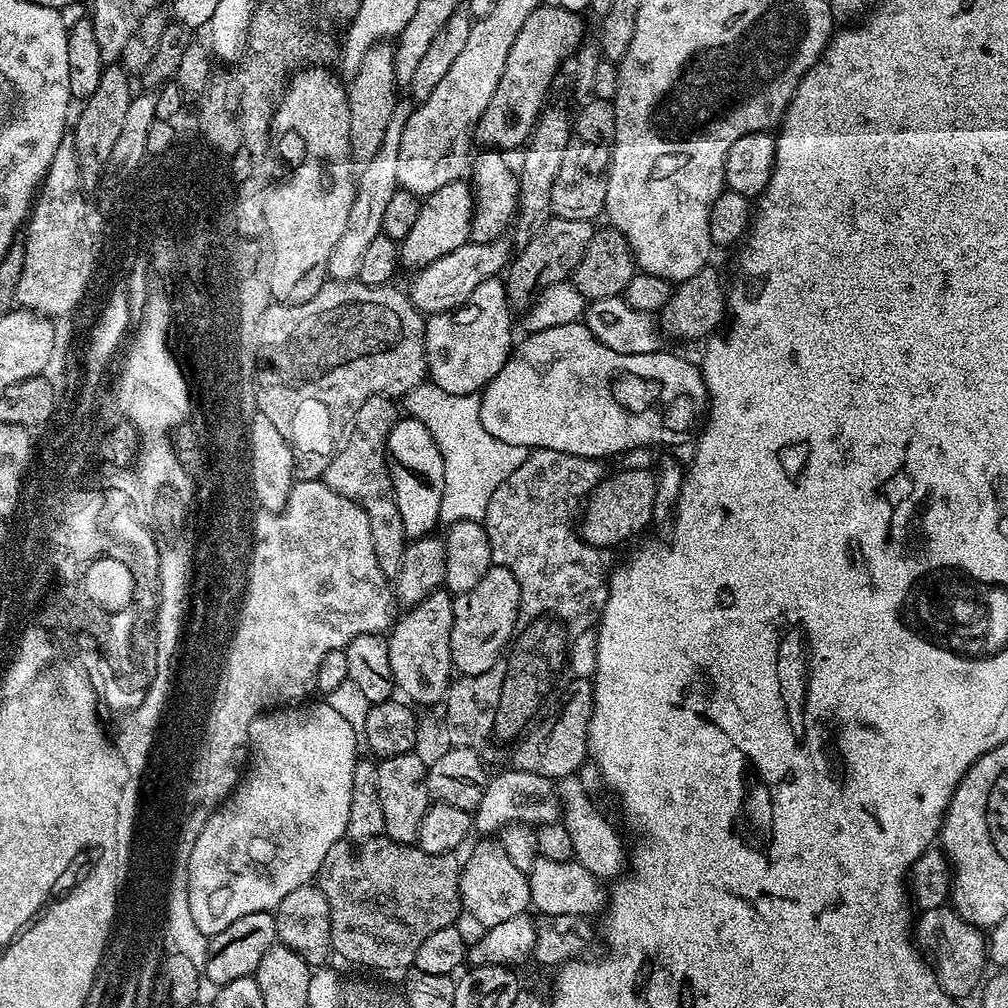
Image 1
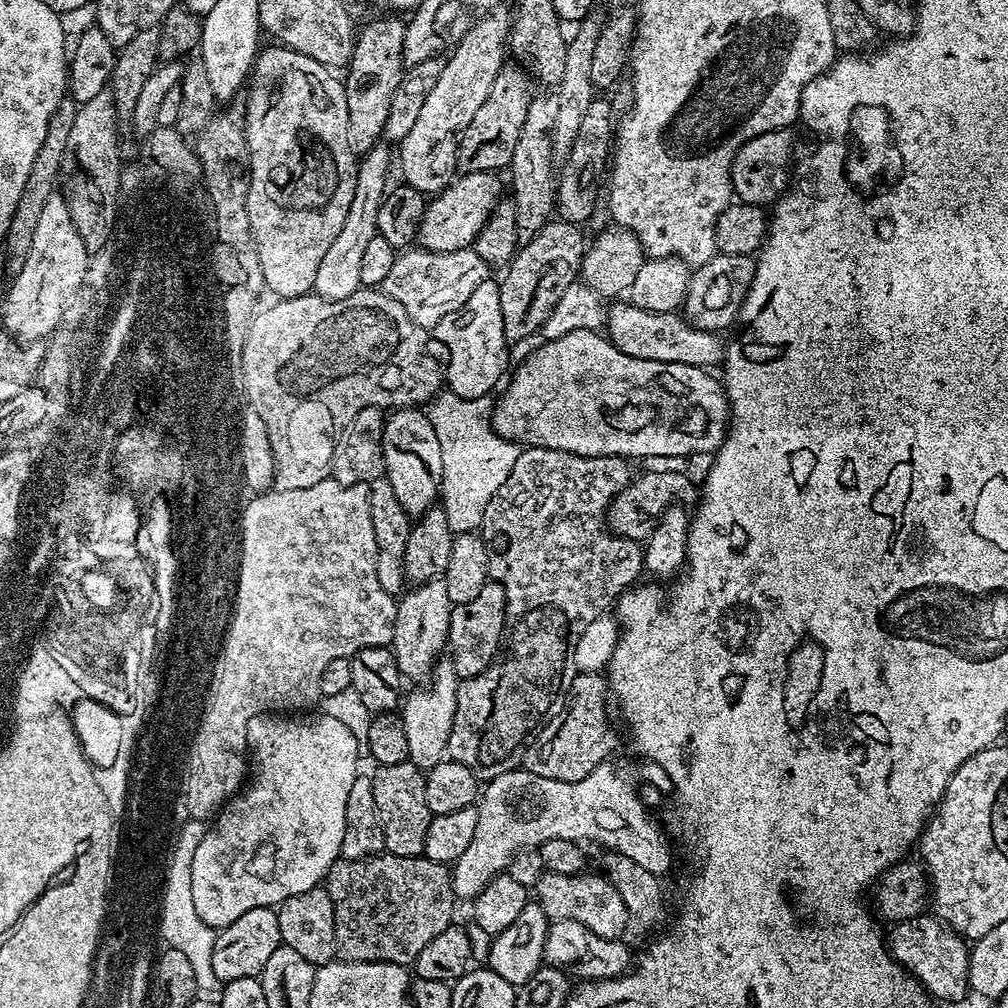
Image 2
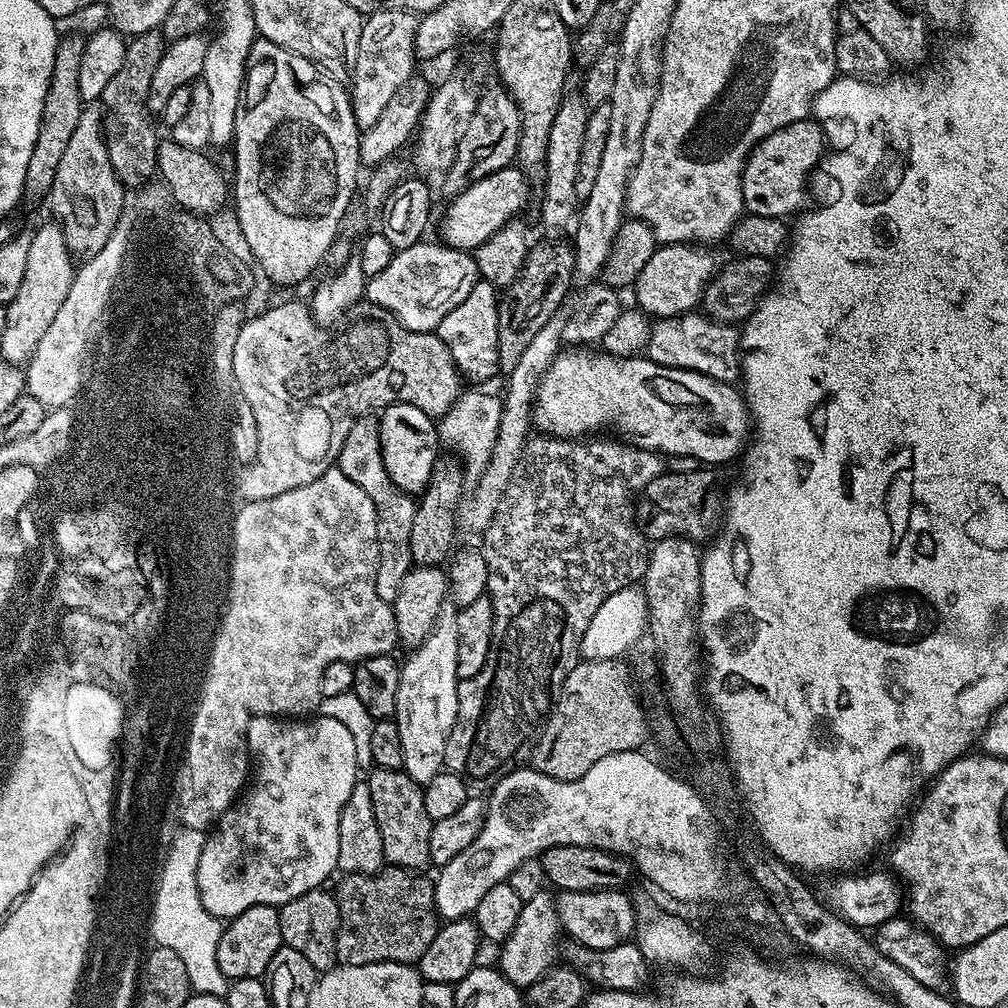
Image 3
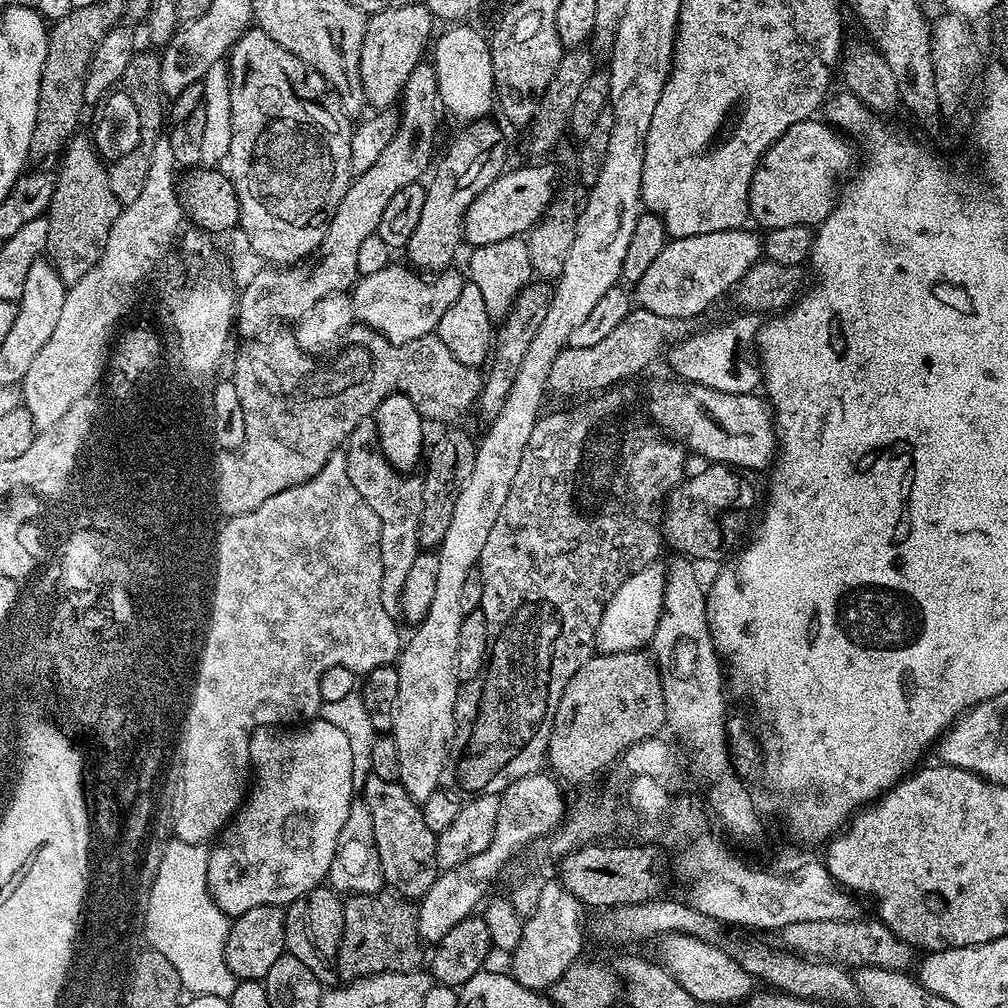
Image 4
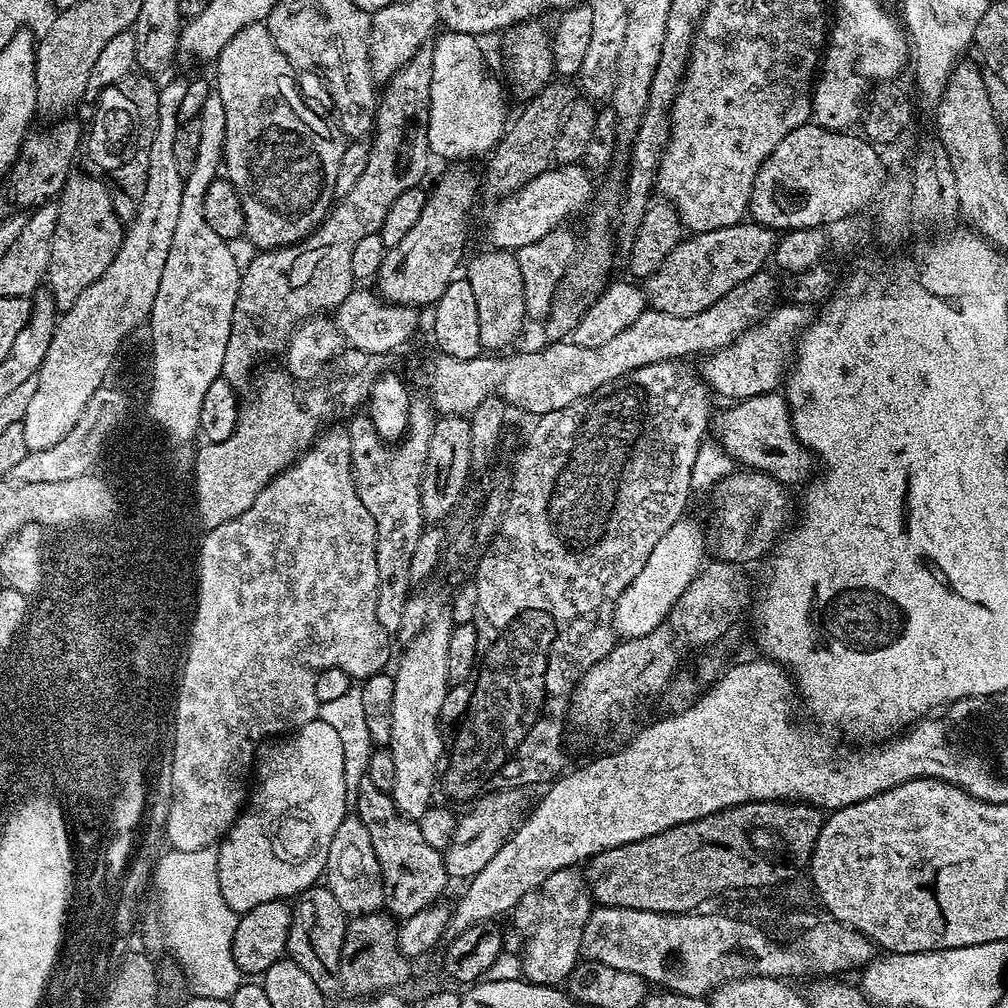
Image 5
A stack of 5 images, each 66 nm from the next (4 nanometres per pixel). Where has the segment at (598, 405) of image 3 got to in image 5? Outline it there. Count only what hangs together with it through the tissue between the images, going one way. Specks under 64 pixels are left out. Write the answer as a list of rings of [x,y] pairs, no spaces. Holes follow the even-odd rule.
[[[779,391],[737,400],[727,407],[720,416],[718,443],[733,457],[737,465],[770,474],[779,484],[785,486],[803,485],[813,475],[814,457],[808,447],[793,434],[788,402]]]

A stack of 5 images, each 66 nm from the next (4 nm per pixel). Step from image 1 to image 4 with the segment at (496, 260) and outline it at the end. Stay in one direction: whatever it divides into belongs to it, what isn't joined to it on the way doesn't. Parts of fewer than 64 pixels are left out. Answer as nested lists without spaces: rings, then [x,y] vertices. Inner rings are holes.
[[[389,263],[388,267],[378,270],[378,274],[360,276],[357,279],[350,292],[352,297],[352,315],[359,323],[361,320],[365,324],[363,326],[365,329],[379,332],[391,344],[405,344],[435,333],[442,314],[446,314],[446,310],[450,310],[450,306],[454,304],[458,294],[463,290],[466,280],[461,273],[460,277],[458,273],[452,272],[453,270],[441,270],[431,278],[424,278],[428,280],[419,280],[418,277],[411,276],[411,274],[416,274],[409,271],[403,263],[401,263],[402,265],[396,263]]]

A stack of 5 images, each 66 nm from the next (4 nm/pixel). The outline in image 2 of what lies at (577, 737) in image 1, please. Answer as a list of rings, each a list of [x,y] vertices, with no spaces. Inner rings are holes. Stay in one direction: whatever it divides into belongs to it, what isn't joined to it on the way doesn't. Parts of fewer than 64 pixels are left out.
[[[581,671],[574,676],[576,677],[572,681],[567,681],[562,703],[559,705],[560,712],[559,708],[553,711],[523,749],[523,771],[538,774],[538,778],[554,778],[554,782],[571,784],[582,782],[582,778],[586,778],[590,771],[611,757],[609,755],[618,744],[618,736],[606,712],[608,687],[605,677],[598,672]]]

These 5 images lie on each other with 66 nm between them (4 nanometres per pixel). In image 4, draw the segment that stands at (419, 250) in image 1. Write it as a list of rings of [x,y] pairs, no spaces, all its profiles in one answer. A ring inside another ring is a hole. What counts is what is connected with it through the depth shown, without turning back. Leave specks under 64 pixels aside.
[[[532,162],[529,168],[505,170],[500,176],[470,202],[464,215],[463,239],[469,240],[472,248],[481,248],[494,242],[502,242],[504,238],[514,238],[531,233],[544,212],[548,208],[553,196],[557,195],[556,172],[548,162]]]

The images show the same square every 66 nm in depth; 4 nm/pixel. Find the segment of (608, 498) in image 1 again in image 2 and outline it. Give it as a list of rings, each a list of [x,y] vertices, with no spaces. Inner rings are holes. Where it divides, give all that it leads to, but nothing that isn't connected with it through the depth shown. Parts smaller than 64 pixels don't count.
[[[641,471],[610,502],[606,513],[608,531],[615,536],[637,542],[647,541],[658,518],[666,509],[676,506],[692,506],[698,500],[697,485],[692,485],[691,475],[682,473],[658,474]]]

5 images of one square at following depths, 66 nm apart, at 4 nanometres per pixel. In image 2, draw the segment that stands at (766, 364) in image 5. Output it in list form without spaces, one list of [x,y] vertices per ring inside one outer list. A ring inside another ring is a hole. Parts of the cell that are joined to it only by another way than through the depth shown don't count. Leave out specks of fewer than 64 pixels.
[[[616,302],[607,309],[606,312],[606,335],[611,340],[612,345],[622,354],[630,354],[630,358],[646,358],[654,362],[682,362],[686,366],[698,366],[705,370],[712,370],[723,361],[726,351],[725,341],[720,341],[721,337],[715,332],[698,330],[692,327],[683,315],[675,311],[668,313],[651,313],[650,310],[639,309],[638,306],[629,303]]]

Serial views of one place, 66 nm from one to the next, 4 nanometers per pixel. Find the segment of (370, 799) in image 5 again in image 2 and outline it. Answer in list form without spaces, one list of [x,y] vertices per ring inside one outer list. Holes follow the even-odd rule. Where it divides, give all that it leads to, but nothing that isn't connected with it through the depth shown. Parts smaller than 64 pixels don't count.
[[[406,759],[395,766],[379,765],[371,773],[374,786],[374,806],[382,822],[384,851],[399,856],[423,856],[426,846],[426,830],[433,814],[426,806],[425,773]]]

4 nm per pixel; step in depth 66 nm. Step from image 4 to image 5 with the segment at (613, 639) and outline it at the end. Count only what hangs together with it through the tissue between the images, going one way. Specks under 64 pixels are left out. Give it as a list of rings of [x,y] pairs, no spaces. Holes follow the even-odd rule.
[[[682,518],[670,526],[666,534],[658,540],[642,566],[642,571],[630,582],[614,602],[610,617],[613,631],[623,639],[636,638],[650,634],[665,621],[679,596],[693,582],[703,567],[704,548],[706,552],[706,534],[689,518]]]

